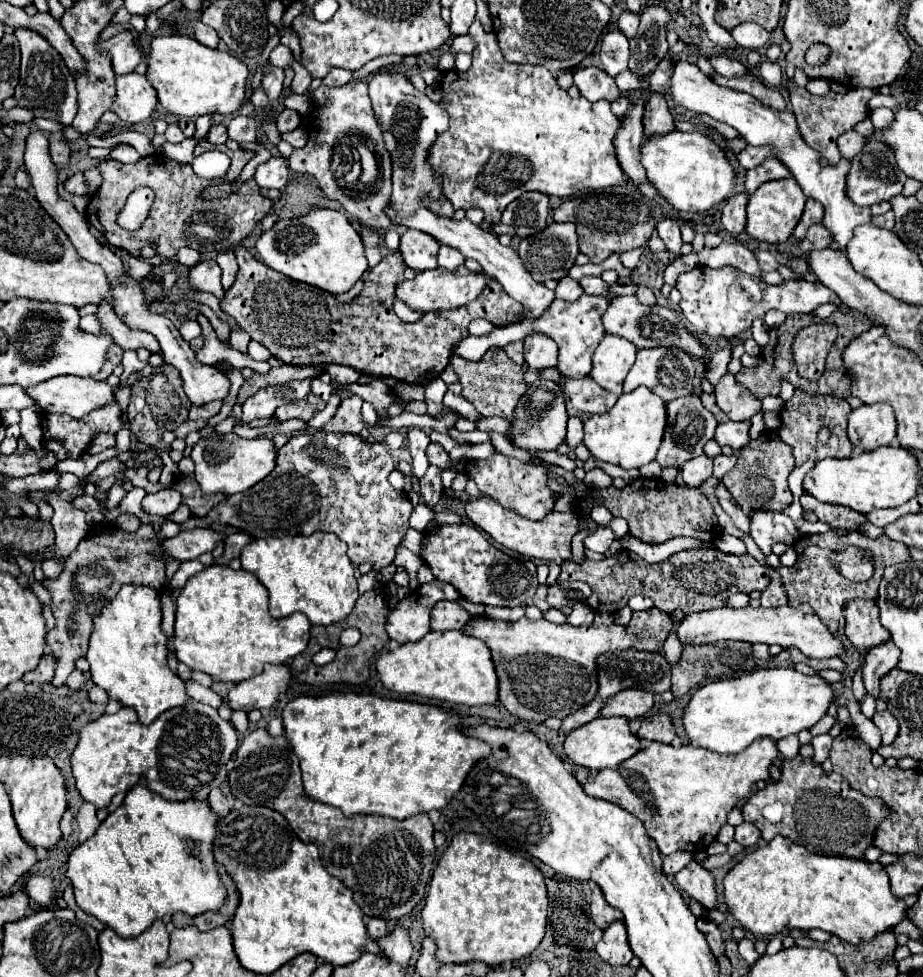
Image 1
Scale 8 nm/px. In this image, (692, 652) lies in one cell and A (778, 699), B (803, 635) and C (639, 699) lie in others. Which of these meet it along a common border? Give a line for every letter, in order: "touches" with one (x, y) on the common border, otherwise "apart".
A: touches (723, 678)
B: touches (717, 642)
C: apart

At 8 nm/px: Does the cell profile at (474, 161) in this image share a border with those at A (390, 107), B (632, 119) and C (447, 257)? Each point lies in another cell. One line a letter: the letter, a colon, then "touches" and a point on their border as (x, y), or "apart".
A: touches (430, 146)
B: touches (615, 153)
C: apart

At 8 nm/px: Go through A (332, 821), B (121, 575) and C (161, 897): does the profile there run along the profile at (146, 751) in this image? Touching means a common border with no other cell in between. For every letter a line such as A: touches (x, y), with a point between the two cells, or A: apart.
A: touches (234, 753)
B: apart
C: touches (160, 794)

